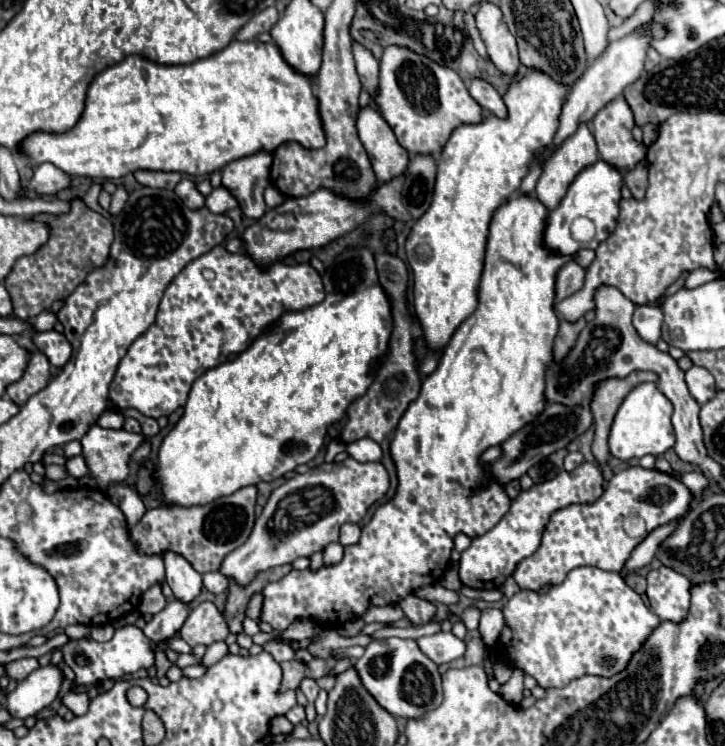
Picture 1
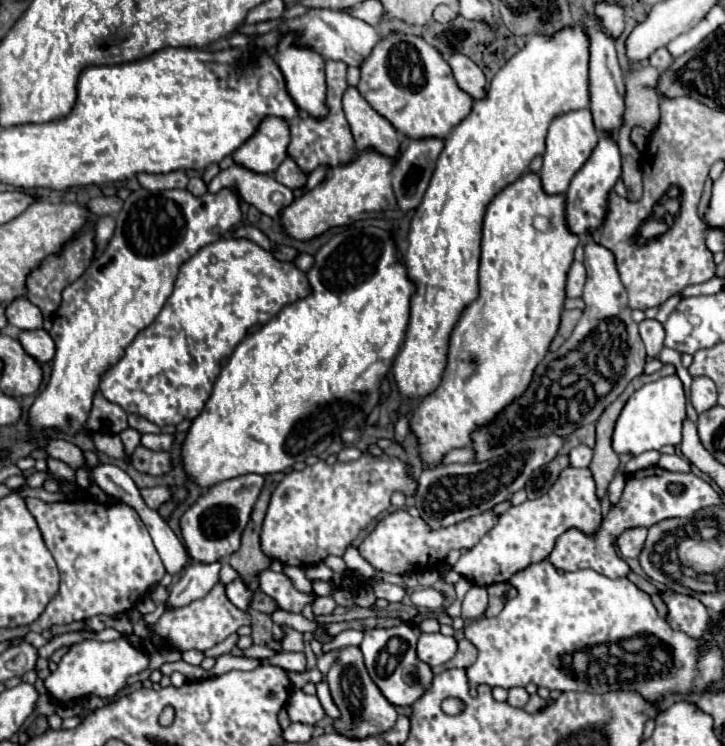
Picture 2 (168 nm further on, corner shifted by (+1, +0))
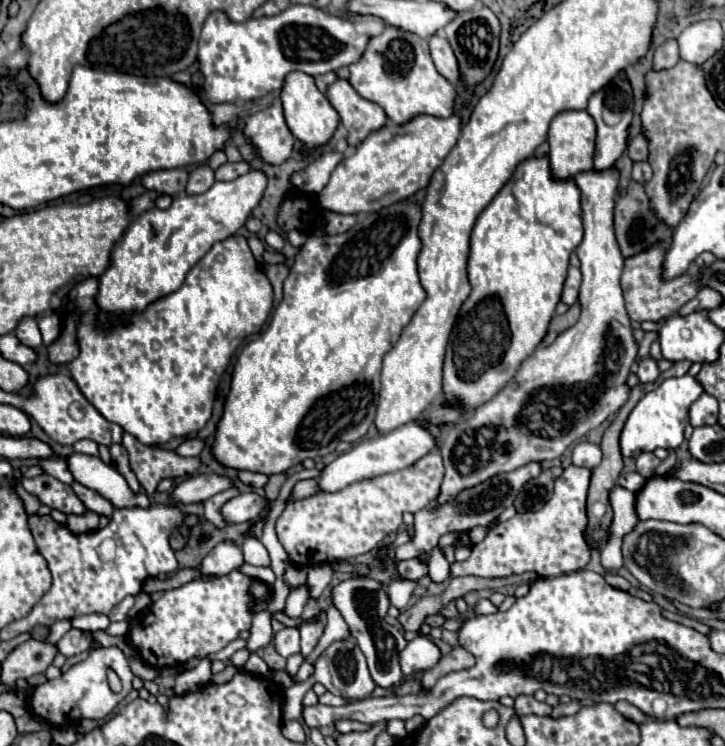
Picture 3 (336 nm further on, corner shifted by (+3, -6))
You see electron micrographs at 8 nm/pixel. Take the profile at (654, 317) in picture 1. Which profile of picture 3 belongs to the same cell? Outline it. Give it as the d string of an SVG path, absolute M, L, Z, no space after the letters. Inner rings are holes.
M644 357L640 359L640 369L638 369L638 377L642 383L652 383L656 377L660 375L660 369L656 365L656 361L652 357Z

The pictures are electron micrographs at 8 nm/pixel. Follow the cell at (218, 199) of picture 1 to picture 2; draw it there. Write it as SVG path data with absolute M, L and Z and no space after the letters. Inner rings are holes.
M238 163L228 169L222 169L210 183L208 191L220 191L222 187L238 187L242 201L254 205L262 213L278 219L280 213L294 201L294 191L278 183L272 175L254 173Z

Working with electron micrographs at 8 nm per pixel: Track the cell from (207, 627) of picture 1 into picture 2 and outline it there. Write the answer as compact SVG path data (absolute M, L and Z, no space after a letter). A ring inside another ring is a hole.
M216 583L212 591L202 599L196 599L184 607L166 607L162 617L154 623L154 631L162 637L164 647L172 647L180 653L188 649L206 651L216 643L224 641L228 635L236 633L238 627L252 625L252 617L246 611L240 611L236 605L232 605L224 589L226 589L224 583Z

